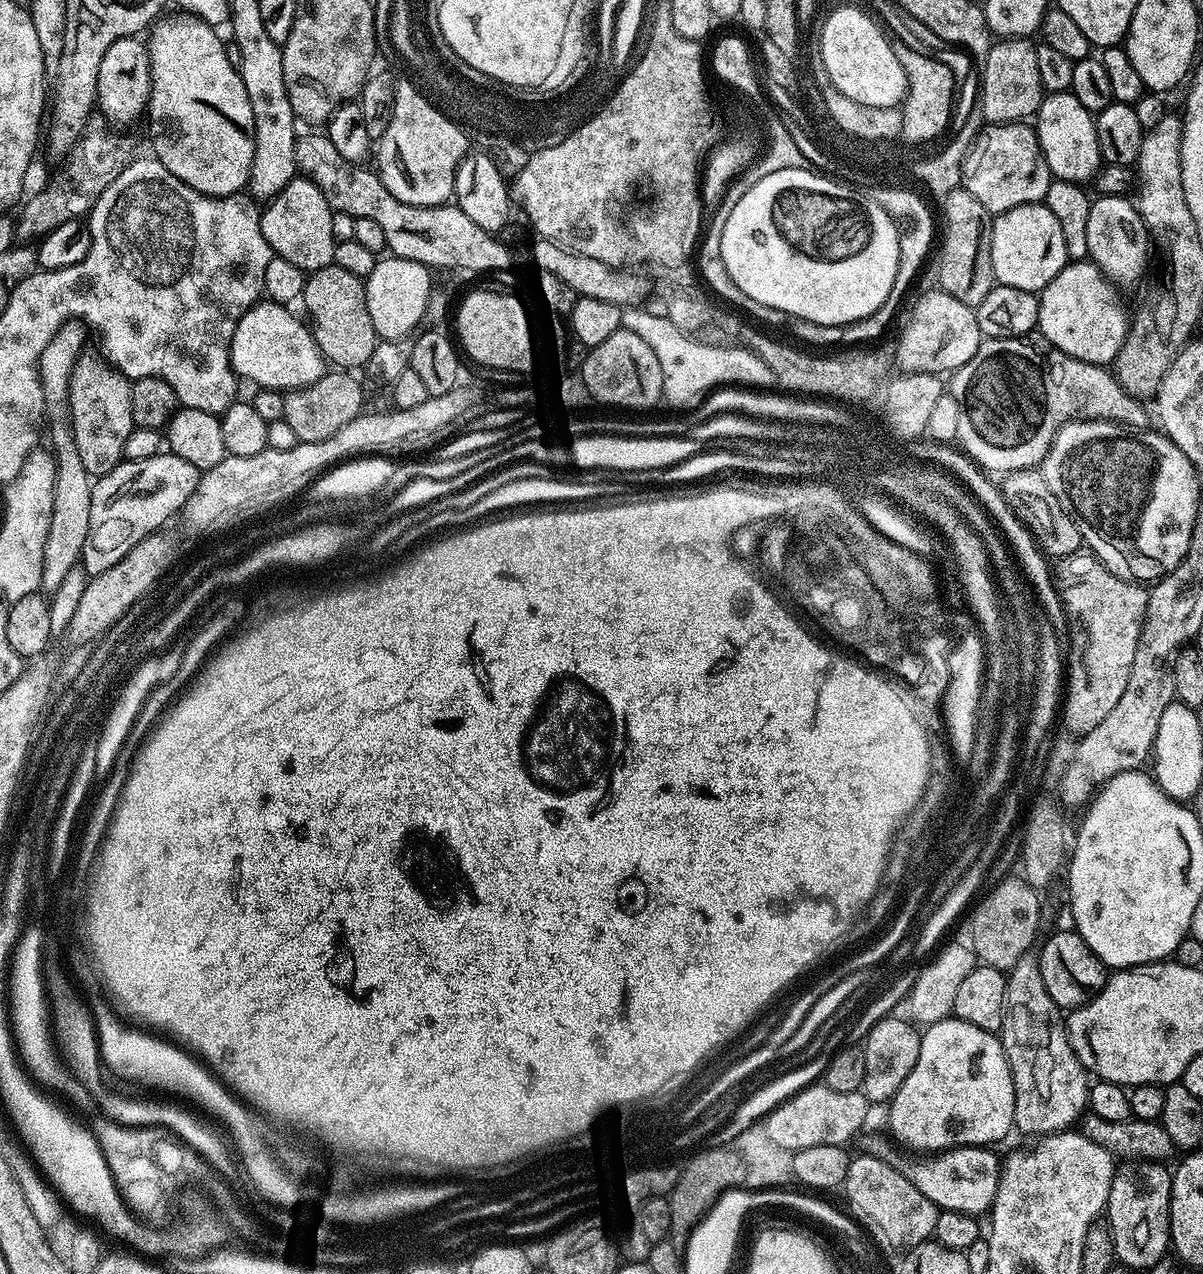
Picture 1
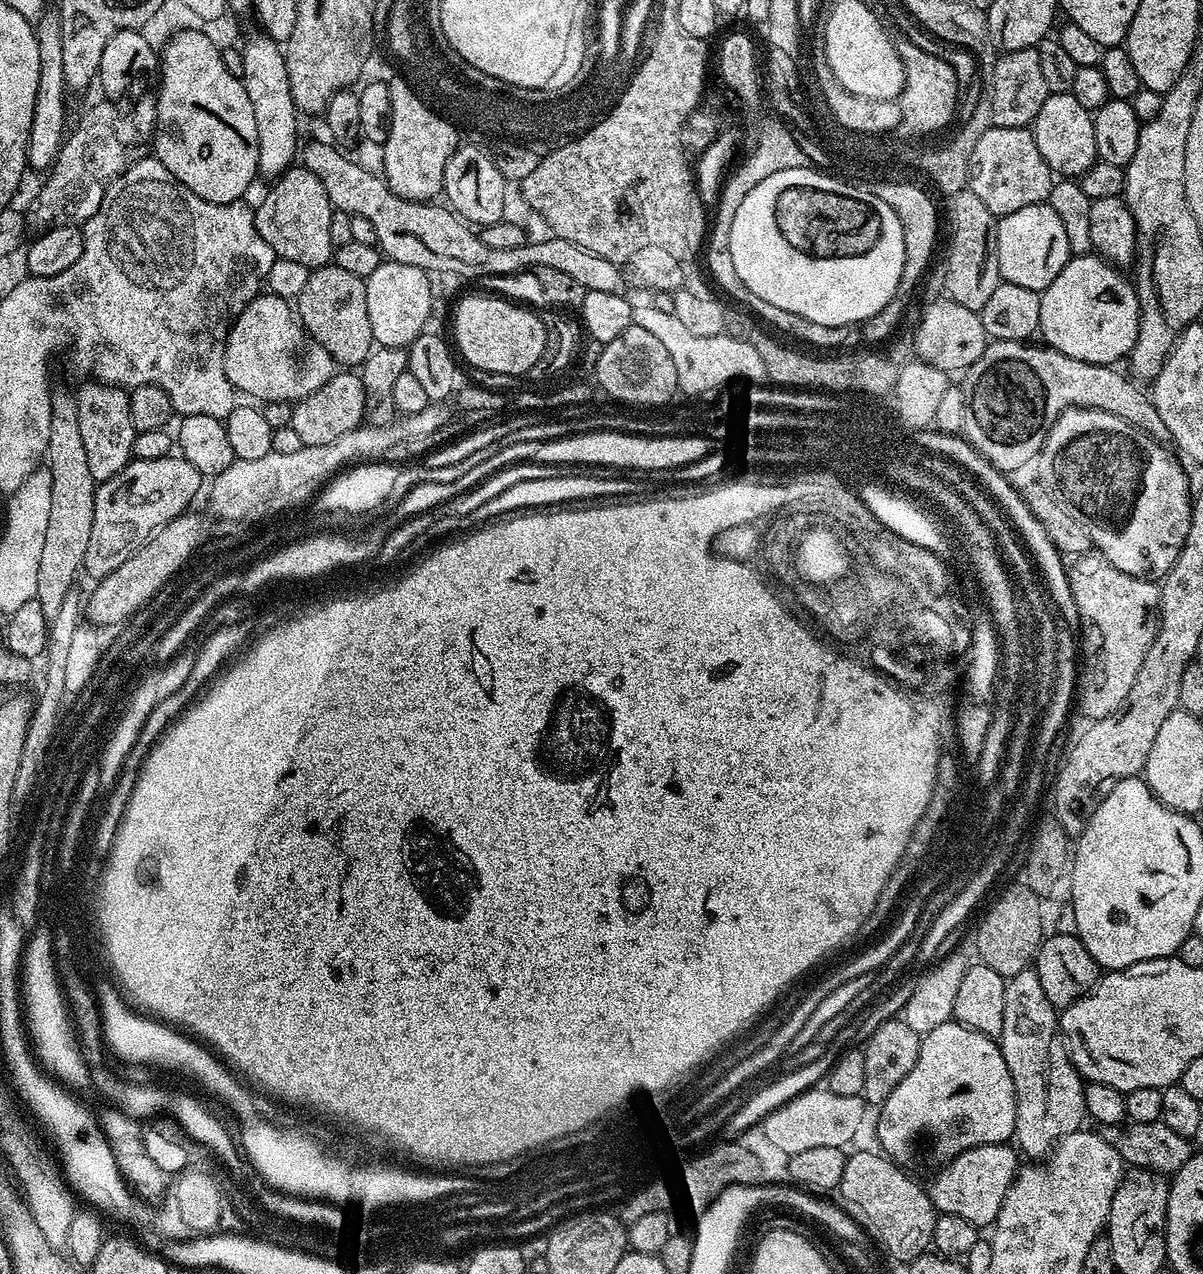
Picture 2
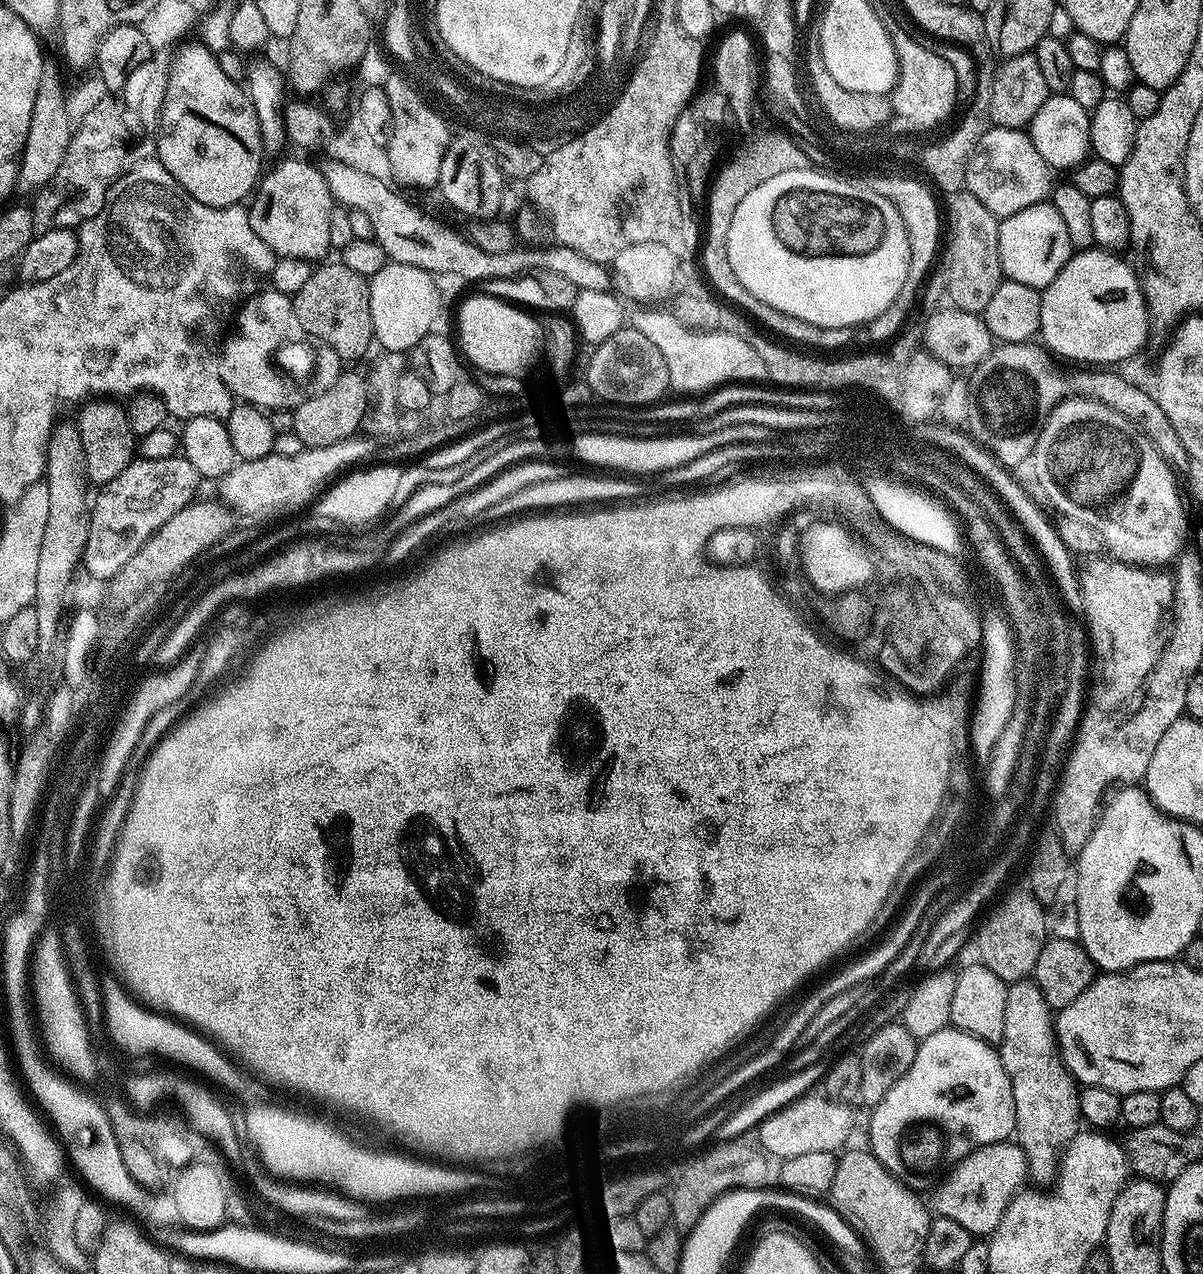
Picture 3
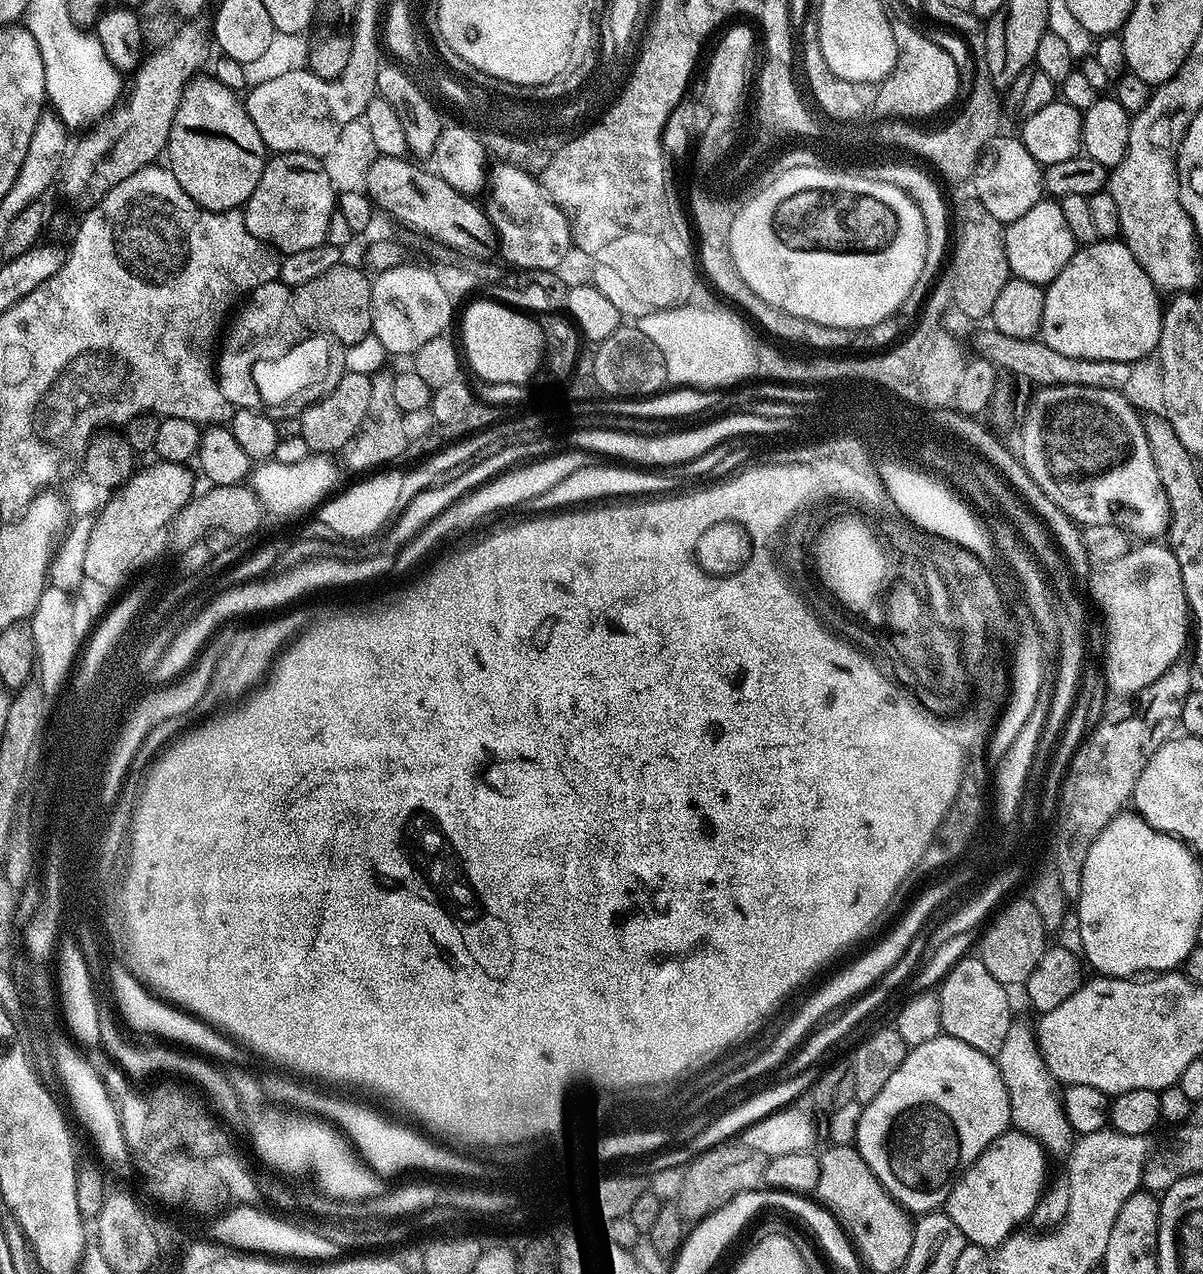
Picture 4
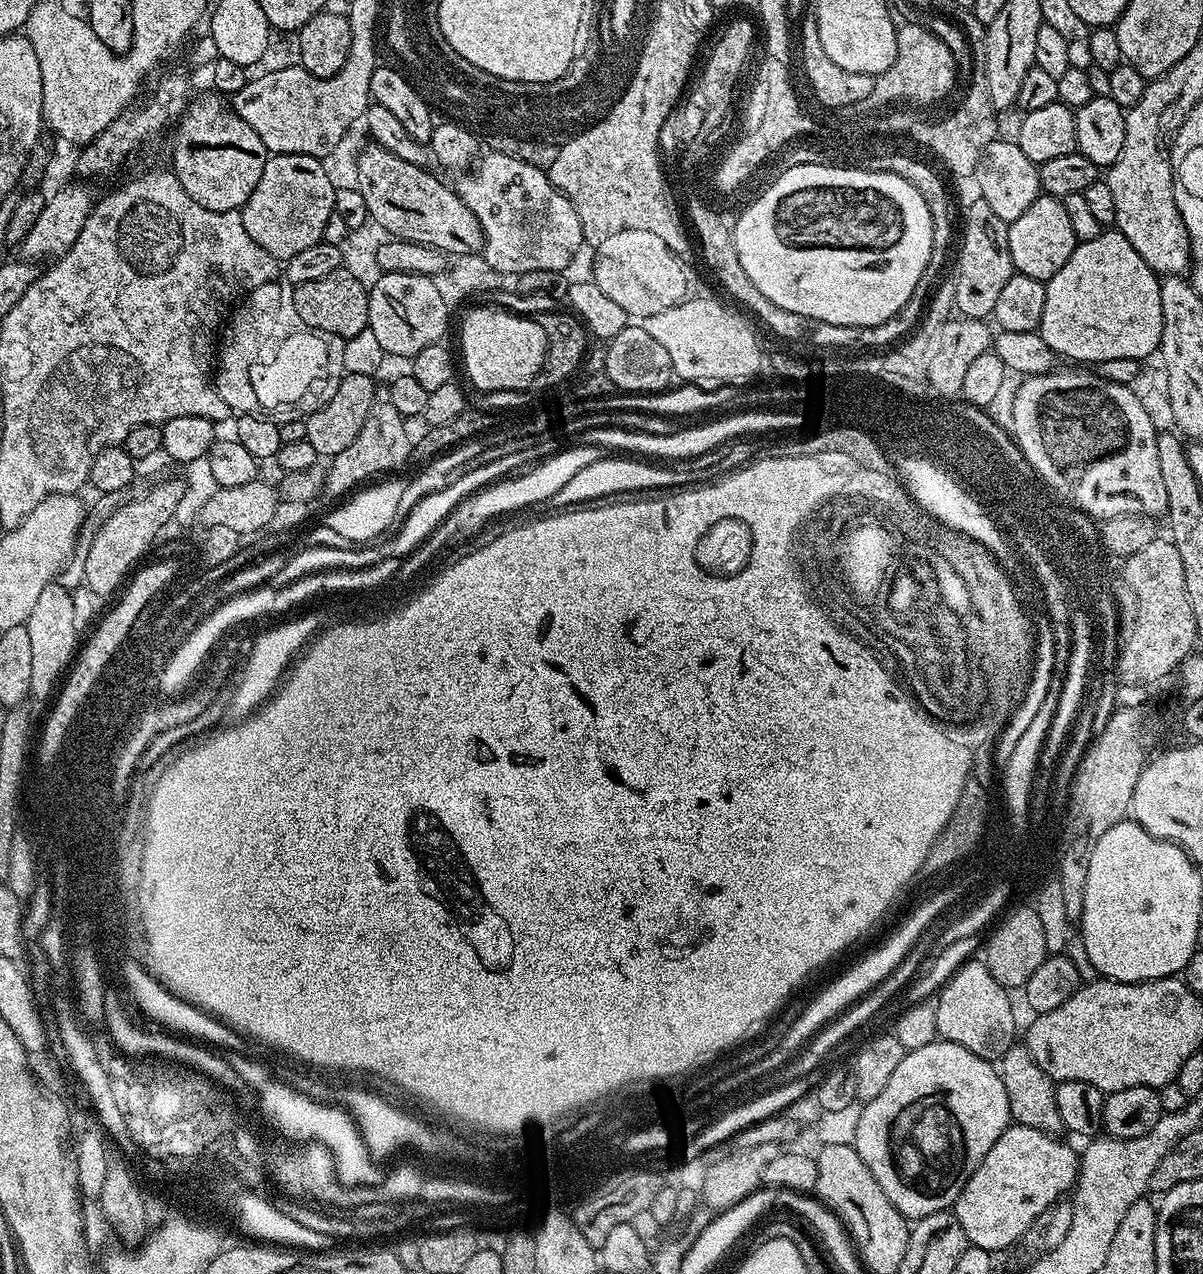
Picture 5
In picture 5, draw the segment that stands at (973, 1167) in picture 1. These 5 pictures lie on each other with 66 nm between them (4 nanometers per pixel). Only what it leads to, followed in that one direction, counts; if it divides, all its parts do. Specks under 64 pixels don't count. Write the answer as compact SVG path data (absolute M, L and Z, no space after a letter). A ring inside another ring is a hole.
M1012 1122L998 1138L998 1142L990 1146L986 1158L976 1167L974 1174L970 1174L954 1205L958 1222L962 1222L962 1230L966 1230L969 1245L998 1254L1003 1248L1010 1247L1015 1240L1023 1241L1040 1215L1057 1203L1063 1197L1060 1196L1063 1192L1073 1191L1078 1171L1078 1152L1056 1139L1060 1138L1053 1138L1038 1127Z

